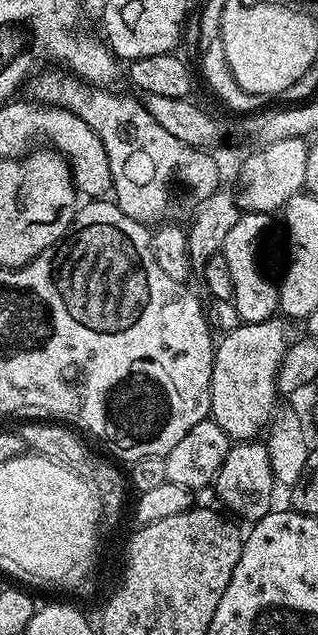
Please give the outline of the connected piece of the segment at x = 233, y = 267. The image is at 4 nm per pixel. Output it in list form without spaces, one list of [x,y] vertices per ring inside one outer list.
[[[241,213],[234,228],[226,235],[222,257],[232,281],[231,305],[236,305],[237,319],[250,324],[262,324],[277,317],[280,309],[280,292],[275,281],[271,282],[260,271],[260,237],[268,230],[269,215]]]

